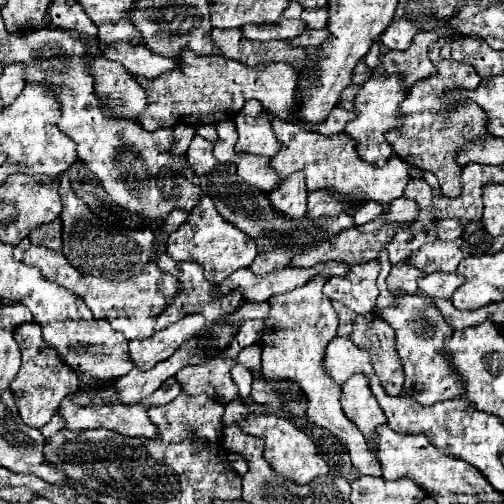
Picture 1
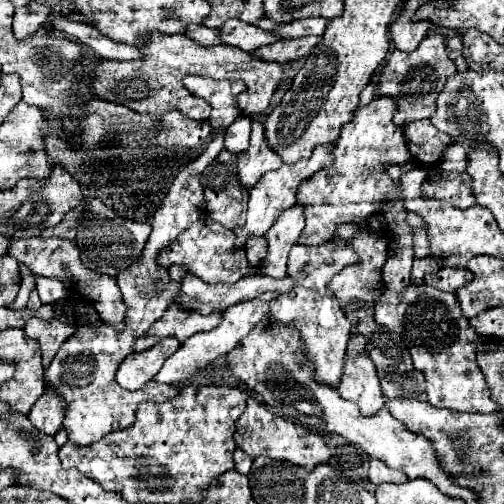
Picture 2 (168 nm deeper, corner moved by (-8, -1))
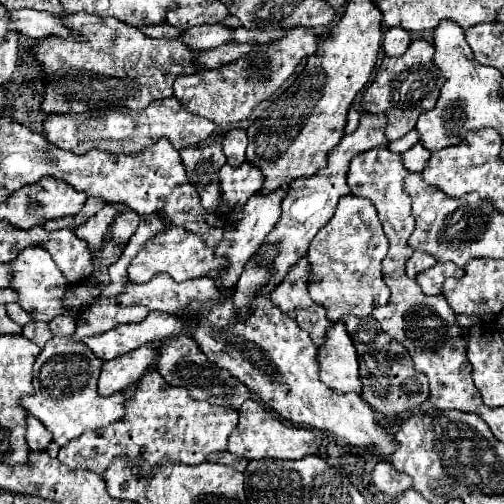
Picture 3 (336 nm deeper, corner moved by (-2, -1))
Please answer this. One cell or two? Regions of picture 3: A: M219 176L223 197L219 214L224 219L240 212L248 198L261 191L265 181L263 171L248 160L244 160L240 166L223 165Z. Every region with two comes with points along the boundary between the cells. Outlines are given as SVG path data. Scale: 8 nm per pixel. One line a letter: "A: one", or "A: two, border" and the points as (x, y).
A: one

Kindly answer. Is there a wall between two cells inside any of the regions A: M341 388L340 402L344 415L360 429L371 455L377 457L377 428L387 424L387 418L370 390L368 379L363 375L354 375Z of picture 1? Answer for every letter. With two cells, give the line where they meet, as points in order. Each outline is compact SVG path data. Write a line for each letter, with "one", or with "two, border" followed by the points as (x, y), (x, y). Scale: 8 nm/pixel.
A: one

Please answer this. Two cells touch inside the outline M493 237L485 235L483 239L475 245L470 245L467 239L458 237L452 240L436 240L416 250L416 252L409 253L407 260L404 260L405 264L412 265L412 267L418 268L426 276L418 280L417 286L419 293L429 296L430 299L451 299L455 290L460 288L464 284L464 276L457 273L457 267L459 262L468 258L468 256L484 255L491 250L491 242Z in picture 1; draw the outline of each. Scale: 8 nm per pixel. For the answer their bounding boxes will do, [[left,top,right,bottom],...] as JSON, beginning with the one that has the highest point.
[[405,235,493,274],[418,272,464,299]]

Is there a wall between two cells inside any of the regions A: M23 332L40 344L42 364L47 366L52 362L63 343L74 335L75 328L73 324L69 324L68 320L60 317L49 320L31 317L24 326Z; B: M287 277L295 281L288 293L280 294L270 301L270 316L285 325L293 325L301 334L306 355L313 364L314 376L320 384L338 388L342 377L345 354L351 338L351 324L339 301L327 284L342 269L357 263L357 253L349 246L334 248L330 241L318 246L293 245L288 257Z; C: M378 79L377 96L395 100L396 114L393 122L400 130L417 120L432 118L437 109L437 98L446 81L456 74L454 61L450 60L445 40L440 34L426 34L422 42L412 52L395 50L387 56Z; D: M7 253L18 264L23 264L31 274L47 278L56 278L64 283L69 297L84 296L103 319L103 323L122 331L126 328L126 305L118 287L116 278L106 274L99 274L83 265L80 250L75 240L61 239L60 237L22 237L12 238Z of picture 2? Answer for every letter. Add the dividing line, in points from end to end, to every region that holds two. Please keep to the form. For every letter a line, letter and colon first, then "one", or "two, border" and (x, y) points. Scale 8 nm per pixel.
A: one
B: one
C: one
D: one

